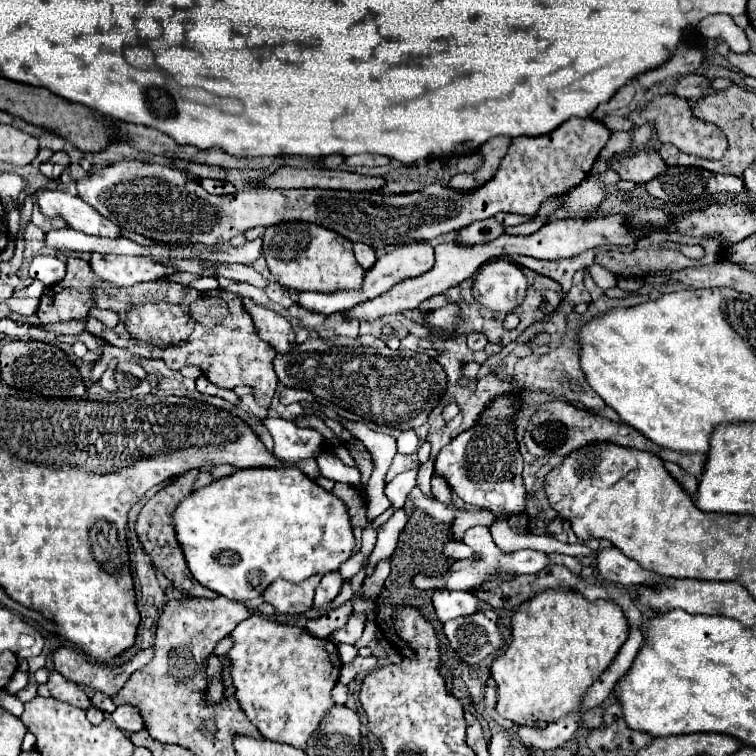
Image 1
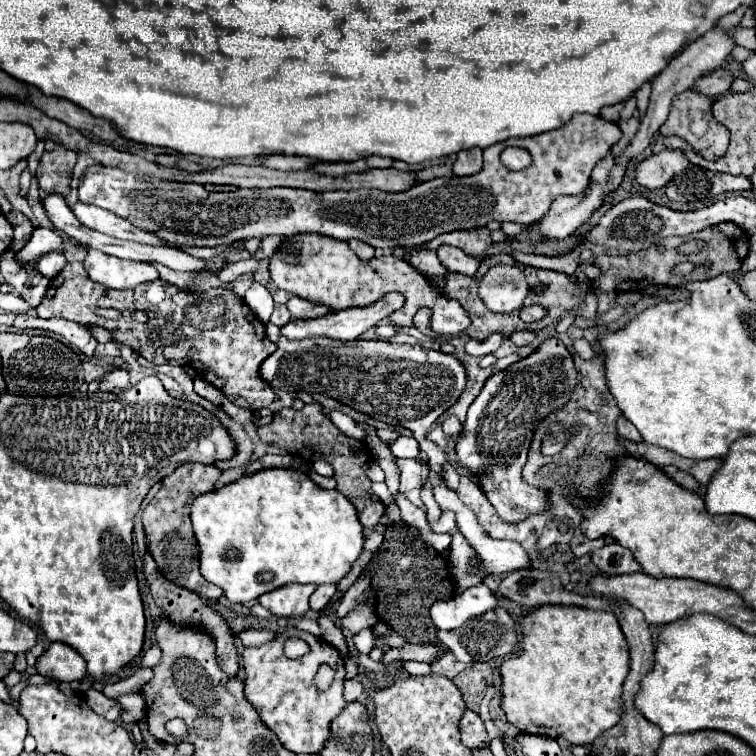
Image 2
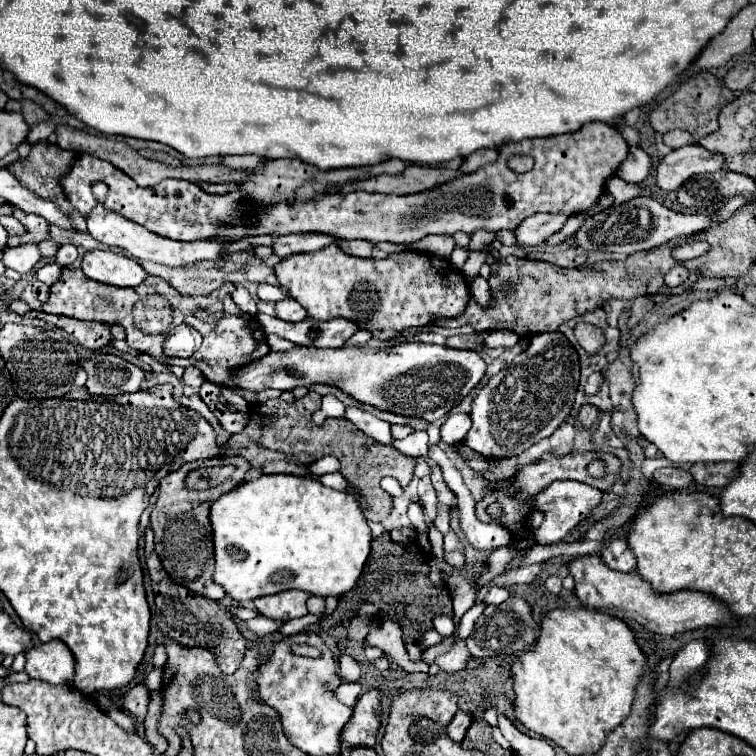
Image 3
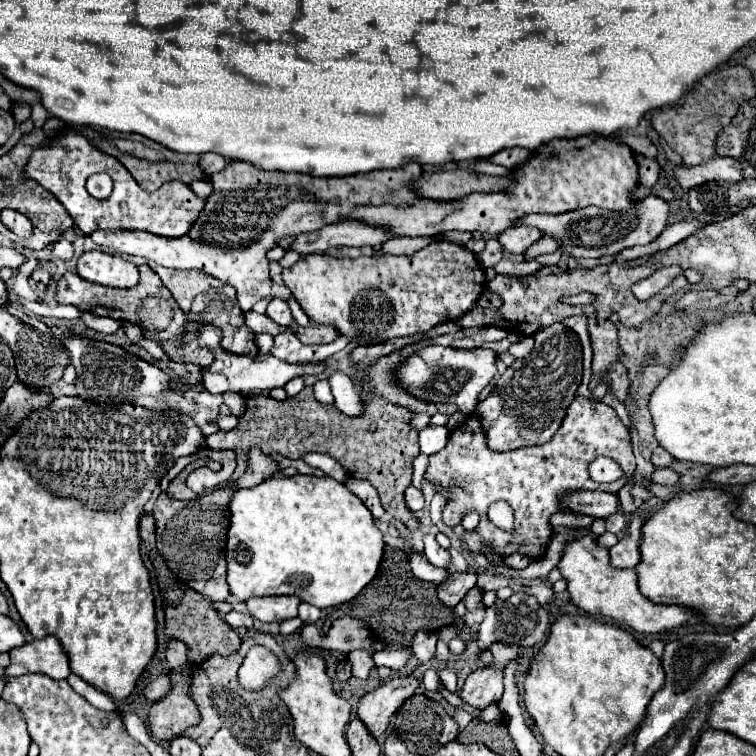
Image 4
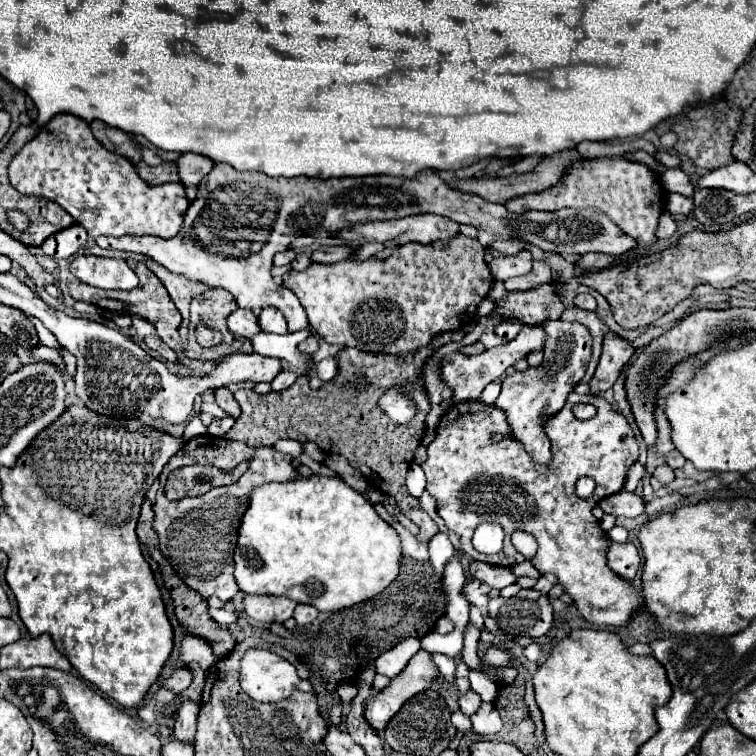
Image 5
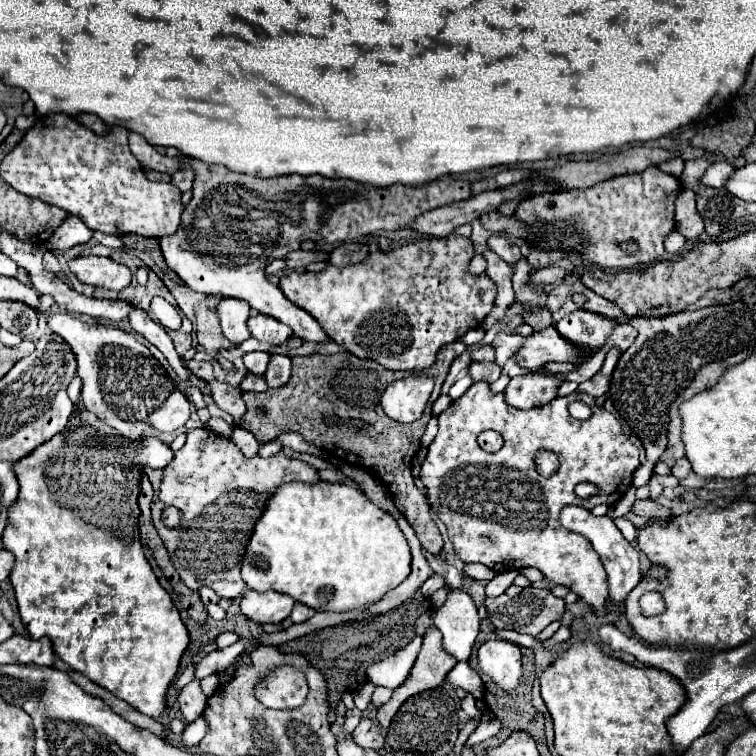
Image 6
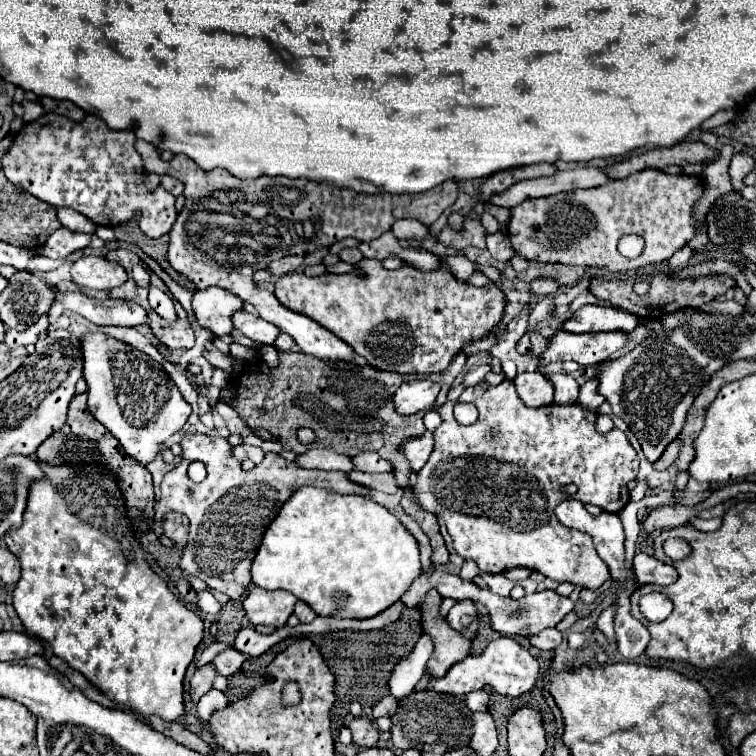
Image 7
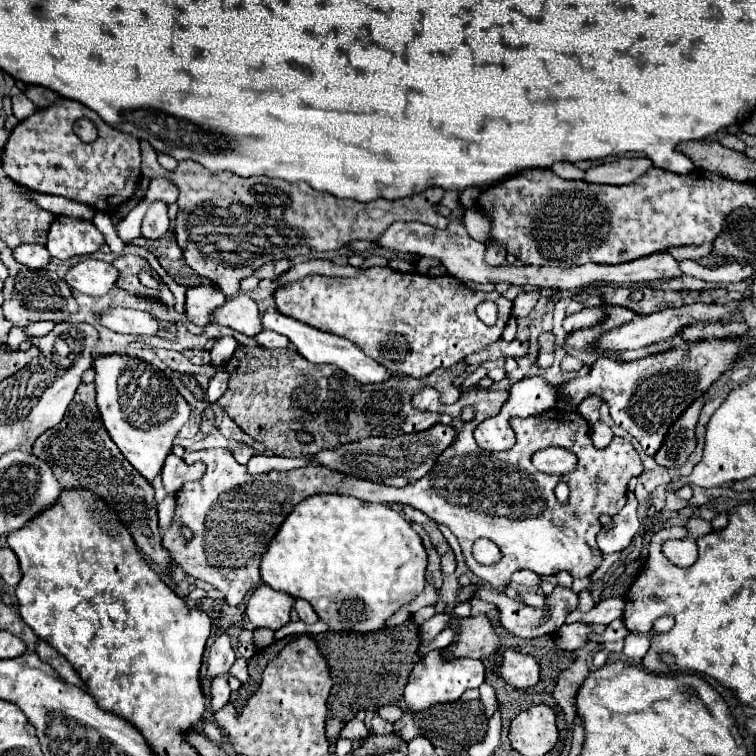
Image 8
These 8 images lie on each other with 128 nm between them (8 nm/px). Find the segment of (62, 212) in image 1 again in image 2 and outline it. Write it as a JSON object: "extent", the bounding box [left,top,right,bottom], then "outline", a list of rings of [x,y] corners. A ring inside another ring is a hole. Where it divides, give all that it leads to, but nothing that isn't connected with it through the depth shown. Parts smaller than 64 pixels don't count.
{"extent":[72,202,168,246],"outline":[[[76,202],[72,212],[76,214],[76,218],[92,228],[98,230],[102,234],[114,236],[114,238],[122,238],[122,240],[130,240],[130,242],[140,242],[140,244],[150,244],[150,246],[168,246],[166,240],[158,238],[152,232],[146,232],[134,224],[130,224],[126,218],[120,218],[114,212],[108,212],[104,208],[98,208],[94,204],[84,204],[84,202]]]}

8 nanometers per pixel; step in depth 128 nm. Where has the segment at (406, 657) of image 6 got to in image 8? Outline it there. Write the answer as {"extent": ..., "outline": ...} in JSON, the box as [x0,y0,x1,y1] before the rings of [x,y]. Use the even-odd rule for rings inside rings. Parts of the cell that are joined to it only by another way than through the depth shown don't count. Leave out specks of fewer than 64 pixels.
{"extent":[424,628,456,654],"outline":[[[452,628],[444,630],[440,636],[436,636],[436,640],[430,644],[430,648],[424,650],[424,654],[430,652],[430,650],[434,650],[434,648],[448,648],[454,642],[454,638],[456,638],[456,632],[452,632]]]}

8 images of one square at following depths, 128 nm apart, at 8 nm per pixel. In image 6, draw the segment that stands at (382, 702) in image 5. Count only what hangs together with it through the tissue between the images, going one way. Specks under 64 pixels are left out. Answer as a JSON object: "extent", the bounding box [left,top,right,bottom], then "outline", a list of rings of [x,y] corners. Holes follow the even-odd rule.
{"extent":[378,626,456,728],"outline":[[[432,626],[423,635],[423,644],[416,664],[408,676],[408,680],[394,690],[392,698],[378,708],[378,722],[382,728],[388,728],[394,714],[398,712],[398,708],[414,694],[424,692],[424,690],[432,690],[438,688],[446,674],[456,666],[456,658],[452,654],[448,654],[442,646],[442,634]]]}

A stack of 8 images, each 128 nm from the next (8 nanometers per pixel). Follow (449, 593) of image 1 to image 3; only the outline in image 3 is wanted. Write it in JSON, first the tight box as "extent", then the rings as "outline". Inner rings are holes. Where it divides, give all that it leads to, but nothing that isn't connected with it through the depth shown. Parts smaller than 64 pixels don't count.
{"extent":[434,586,510,638],"outline":[[[494,586],[494,588],[490,588],[490,592],[486,594],[484,602],[486,602],[486,604],[500,604],[500,602],[504,602],[508,596],[510,596],[510,594],[508,594],[506,588],[498,588],[498,586]],[[436,616],[436,620],[434,620],[434,628],[438,630],[438,634],[440,634],[442,638],[450,638],[452,632],[454,632],[452,616]]]}

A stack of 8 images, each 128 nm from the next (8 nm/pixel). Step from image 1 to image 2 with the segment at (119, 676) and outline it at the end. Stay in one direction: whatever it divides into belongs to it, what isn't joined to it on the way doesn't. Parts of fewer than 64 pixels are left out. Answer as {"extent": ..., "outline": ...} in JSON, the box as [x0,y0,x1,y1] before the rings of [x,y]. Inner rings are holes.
{"extent":[36,642,162,682],"outline":[[[52,642],[48,650],[36,660],[36,670],[40,676],[54,680],[54,682],[76,682],[84,678],[86,662],[84,658],[62,642]],[[152,646],[152,648],[144,654],[144,658],[142,658],[142,666],[144,666],[144,668],[152,668],[152,666],[156,666],[156,664],[160,662],[160,658],[162,658],[160,648],[158,648],[158,646]]]}

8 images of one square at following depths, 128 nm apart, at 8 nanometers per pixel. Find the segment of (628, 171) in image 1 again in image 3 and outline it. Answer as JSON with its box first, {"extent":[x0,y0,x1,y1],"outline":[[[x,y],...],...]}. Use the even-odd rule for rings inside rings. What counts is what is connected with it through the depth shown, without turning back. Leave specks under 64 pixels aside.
{"extent":[656,146,726,190],"outline":[[[684,146],[664,156],[656,168],[656,184],[662,190],[678,190],[688,178],[726,168],[720,154],[712,154],[702,146]]]}

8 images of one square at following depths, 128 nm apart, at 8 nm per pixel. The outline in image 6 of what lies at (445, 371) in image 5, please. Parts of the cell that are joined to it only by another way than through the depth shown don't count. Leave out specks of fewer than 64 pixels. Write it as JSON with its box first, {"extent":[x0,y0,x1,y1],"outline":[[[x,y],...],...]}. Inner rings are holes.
{"extent":[470,326,592,382],"outline":[[[554,326],[544,328],[540,332],[534,332],[524,346],[516,352],[516,360],[520,366],[538,372],[542,370],[548,362],[574,362],[582,364],[592,358],[590,352],[586,352],[578,344],[570,344],[564,336],[556,332]],[[472,362],[470,364],[470,376],[474,382],[484,380],[484,382],[494,382],[498,380],[502,374],[502,368],[498,364],[490,364],[490,362]]]}

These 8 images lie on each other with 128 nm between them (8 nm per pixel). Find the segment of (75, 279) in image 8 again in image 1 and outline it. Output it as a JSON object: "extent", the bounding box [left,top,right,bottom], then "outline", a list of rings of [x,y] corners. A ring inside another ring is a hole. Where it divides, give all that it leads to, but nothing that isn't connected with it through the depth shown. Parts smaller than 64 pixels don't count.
{"extent":[92,254,176,286],"outline":[[[92,254],[92,272],[114,286],[134,286],[138,282],[160,280],[170,272],[176,272],[164,264],[152,262],[142,256],[114,256],[114,254]]]}

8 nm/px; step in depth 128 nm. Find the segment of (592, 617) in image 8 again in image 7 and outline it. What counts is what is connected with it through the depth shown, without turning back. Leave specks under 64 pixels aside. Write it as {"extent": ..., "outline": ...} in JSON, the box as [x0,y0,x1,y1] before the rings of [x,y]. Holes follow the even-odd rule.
{"extent":[596,604,616,642],"outline":[[[610,604],[608,608],[604,608],[600,614],[598,614],[598,622],[596,626],[604,632],[604,636],[608,638],[608,642],[616,642],[616,636],[614,636],[614,604]]]}

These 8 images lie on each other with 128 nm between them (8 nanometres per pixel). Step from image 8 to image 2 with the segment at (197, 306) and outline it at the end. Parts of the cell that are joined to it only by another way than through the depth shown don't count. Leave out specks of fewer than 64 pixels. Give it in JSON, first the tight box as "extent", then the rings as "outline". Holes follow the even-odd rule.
{"extent":[280,296,402,342],"outline":[[[384,296],[384,300],[372,304],[372,308],[348,308],[344,312],[334,312],[332,316],[322,316],[322,318],[314,318],[314,320],[294,320],[288,322],[280,328],[280,334],[290,338],[290,340],[304,340],[304,338],[330,338],[330,340],[340,340],[340,342],[354,342],[356,338],[360,338],[366,330],[374,328],[380,320],[384,320],[390,312],[398,310],[402,304],[402,296]]]}

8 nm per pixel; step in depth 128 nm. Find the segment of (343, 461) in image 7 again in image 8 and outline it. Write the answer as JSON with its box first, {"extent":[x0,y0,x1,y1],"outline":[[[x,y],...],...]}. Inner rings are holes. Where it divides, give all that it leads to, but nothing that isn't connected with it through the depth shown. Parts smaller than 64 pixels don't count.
{"extent":[246,454,310,472],"outline":[[[260,454],[260,456],[252,456],[246,466],[248,466],[248,472],[270,472],[270,470],[292,470],[308,464],[310,460],[304,460],[304,456],[294,460],[294,458],[274,456],[274,454]]]}

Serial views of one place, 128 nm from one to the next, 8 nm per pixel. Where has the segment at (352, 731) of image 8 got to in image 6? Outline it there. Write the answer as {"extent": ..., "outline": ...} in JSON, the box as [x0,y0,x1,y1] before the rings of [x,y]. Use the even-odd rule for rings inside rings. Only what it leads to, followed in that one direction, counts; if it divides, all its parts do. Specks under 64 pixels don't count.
{"extent":[352,716,384,750],"outline":[[[362,716],[358,728],[352,732],[352,740],[362,748],[372,748],[372,750],[382,748],[384,744],[384,736],[376,730],[374,722],[368,716]]]}

